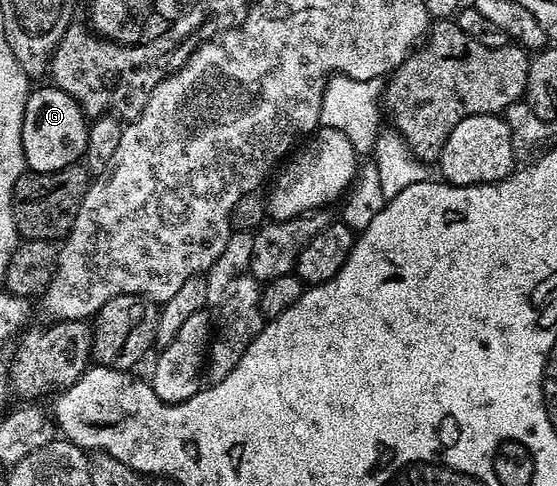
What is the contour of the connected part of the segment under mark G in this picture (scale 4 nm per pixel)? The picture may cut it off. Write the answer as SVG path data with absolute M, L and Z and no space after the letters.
M48 85L30 92L25 105L25 117L21 125L21 145L27 167L33 171L49 173L76 166L83 159L87 148L88 116L59 87Z

